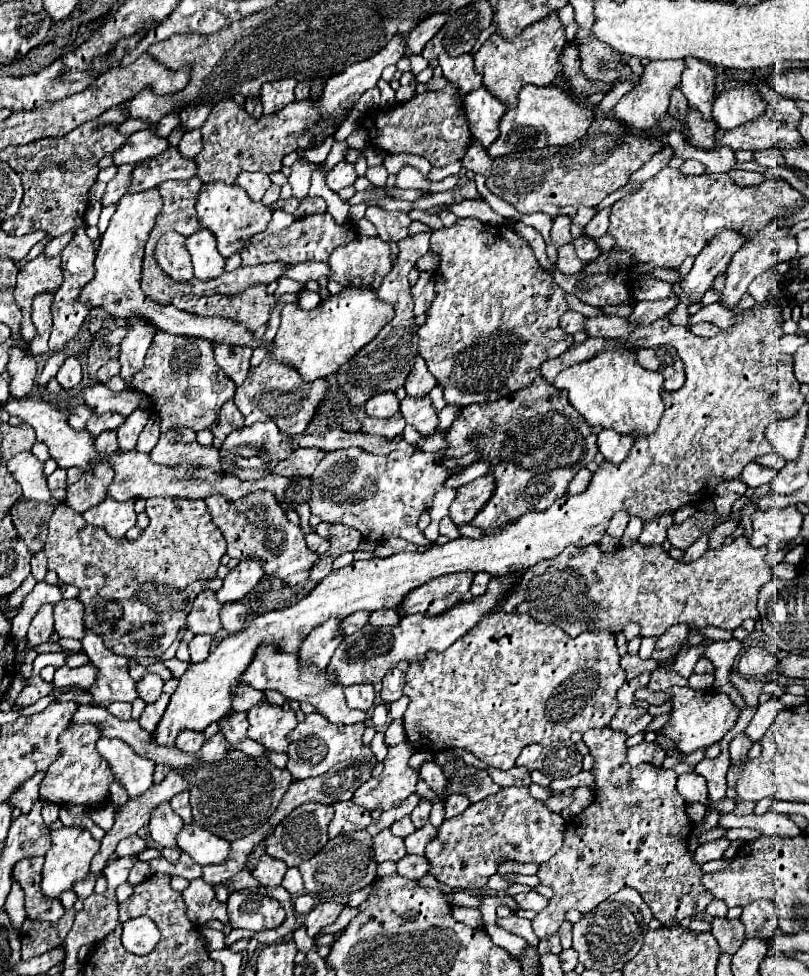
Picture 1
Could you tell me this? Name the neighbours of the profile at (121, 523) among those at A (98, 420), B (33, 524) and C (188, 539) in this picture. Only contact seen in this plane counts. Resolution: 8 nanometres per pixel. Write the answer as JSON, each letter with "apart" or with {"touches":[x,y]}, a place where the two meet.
{"A":"apart","B":"apart","C":{"touches":[101,527]}}

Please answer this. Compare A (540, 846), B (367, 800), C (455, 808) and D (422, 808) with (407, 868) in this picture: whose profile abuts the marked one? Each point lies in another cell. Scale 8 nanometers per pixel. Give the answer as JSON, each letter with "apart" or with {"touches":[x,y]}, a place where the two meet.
{"A":{"touches":[427,862]},"B":"apart","C":"apart","D":"apart"}

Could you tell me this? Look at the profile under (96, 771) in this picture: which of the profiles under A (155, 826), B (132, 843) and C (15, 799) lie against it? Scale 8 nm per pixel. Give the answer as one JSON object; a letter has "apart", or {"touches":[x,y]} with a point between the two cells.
{"A":"apart","B":"apart","C":{"touches":[40,784]}}

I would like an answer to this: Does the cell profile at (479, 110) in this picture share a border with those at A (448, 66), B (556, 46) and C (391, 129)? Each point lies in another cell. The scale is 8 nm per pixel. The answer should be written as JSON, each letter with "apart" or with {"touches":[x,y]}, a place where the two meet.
{"A":{"touches":[472,90]},"B":{"touches":[494,96]},"C":{"touches":[466,118]}}

